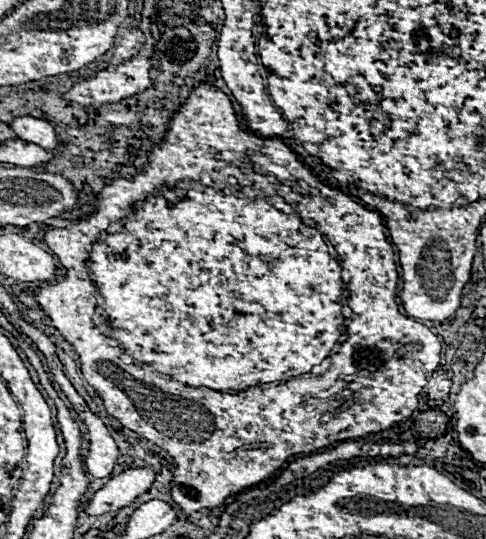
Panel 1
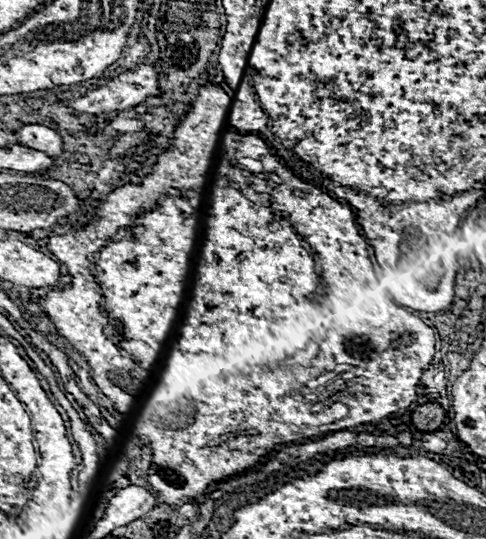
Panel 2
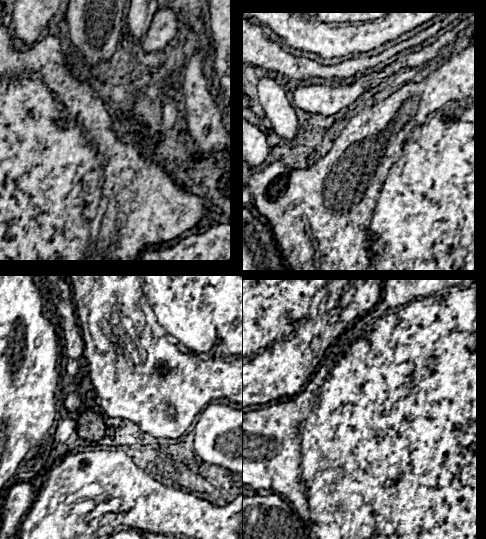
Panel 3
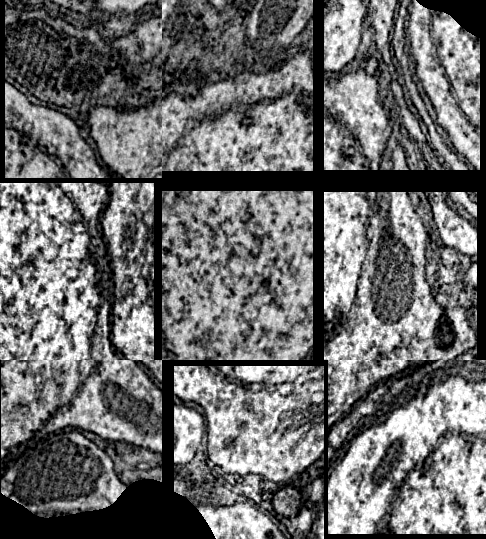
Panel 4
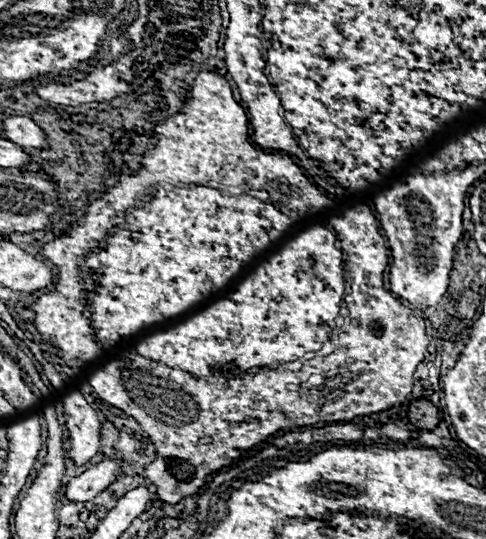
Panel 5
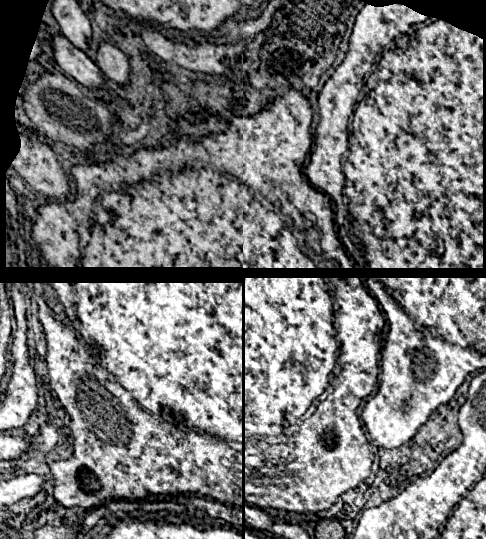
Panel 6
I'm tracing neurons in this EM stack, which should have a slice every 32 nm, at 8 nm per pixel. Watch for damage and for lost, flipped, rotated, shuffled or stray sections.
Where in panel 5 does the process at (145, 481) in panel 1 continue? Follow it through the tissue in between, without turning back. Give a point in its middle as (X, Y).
(84, 487)

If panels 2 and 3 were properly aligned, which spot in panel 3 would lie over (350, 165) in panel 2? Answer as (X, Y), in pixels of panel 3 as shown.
(338, 396)

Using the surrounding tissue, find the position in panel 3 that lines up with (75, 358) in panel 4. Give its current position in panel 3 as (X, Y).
(320, 427)

